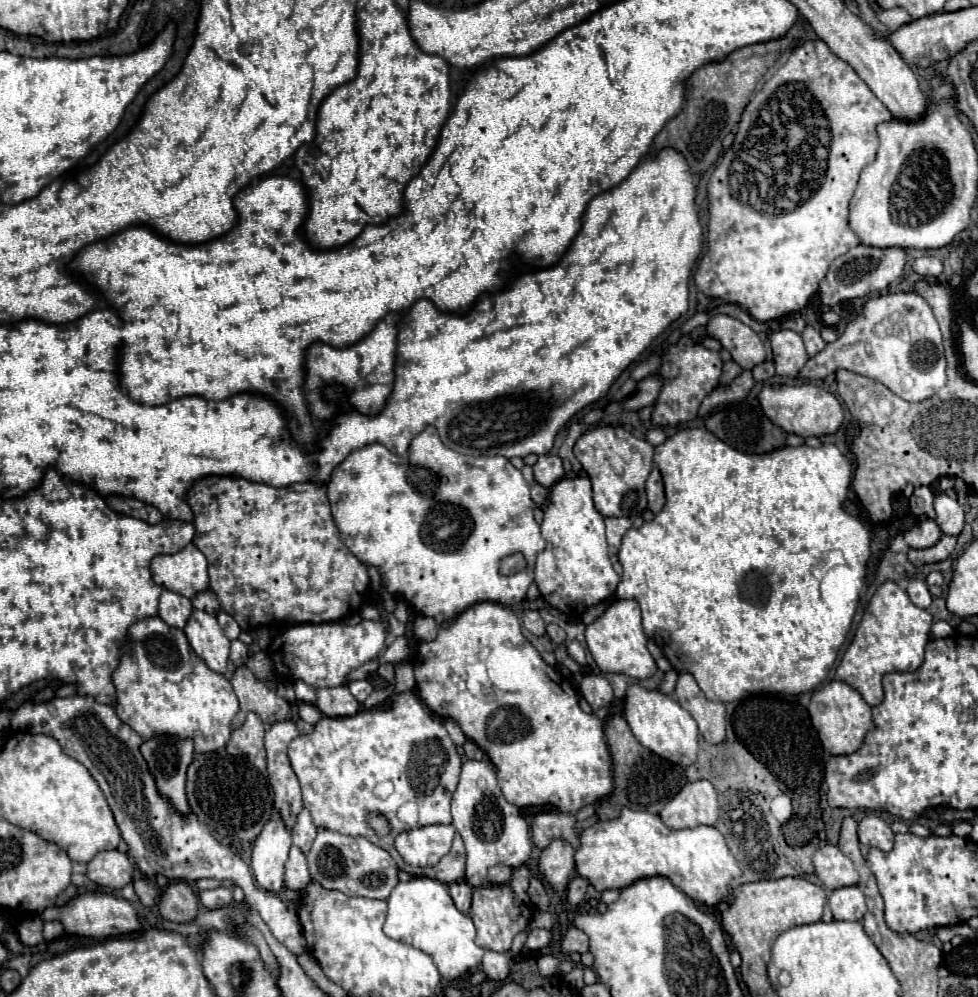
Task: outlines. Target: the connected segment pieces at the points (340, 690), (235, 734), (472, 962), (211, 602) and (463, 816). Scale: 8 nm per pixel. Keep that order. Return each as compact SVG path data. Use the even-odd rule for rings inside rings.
M346 685L340 687L324 687L316 691L318 701L316 707L326 717L342 717L342 715L354 715L360 709L360 703L352 697Z
M246 715L244 725L232 731L228 745L222 751L194 755L194 761L188 767L186 795L190 811L198 815L200 823L210 825L210 821L214 821L212 825L216 827L212 829L216 829L218 839L254 841L260 835L264 823L268 823L268 819L272 817L274 795L272 787L268 785L264 725L258 715Z
M414 877L412 881L398 883L394 887L388 897L384 933L390 939L396 939L430 955L446 981L454 981L464 973L480 967L482 955L486 953L486 949L476 945L476 927L472 919L456 909L448 887L430 877Z
M208 589L208 591L200 591L194 599L192 599L192 605L194 609L202 609L206 613L212 613L212 615L218 615L220 611L220 603L216 599L216 595Z
M466 761L462 765L460 783L452 799L452 827L462 835L466 845L466 883L480 887L486 883L486 871L494 865L520 867L532 855L528 825L520 817L518 807L502 797L496 781L494 765L488 761Z

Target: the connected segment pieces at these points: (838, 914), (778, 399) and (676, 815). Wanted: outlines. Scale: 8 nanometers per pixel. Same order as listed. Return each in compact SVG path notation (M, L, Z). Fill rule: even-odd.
M858 885L840 887L832 891L828 903L836 921L860 921L866 913L864 893Z
M812 382L802 385L768 385L758 395L764 415L786 433L796 433L800 437L824 437L832 435L840 429L844 419L844 409L840 401L826 391L824 387L816 387Z
M706 779L686 783L680 793L662 809L660 817L668 827L714 825L720 813L718 793Z

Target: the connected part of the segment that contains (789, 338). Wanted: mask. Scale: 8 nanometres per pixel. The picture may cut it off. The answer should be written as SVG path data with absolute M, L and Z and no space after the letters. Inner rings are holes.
M778 329L770 337L776 373L784 377L796 377L808 361L802 337L790 329Z

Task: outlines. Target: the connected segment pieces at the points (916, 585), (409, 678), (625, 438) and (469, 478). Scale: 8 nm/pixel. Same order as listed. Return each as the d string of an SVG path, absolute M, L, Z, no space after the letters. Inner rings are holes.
M912 579L906 591L908 591L910 601L912 601L916 607L920 607L920 609L926 609L926 607L932 603L932 595L930 595L926 583L920 581L920 579Z
M408 663L396 665L396 689L394 691L412 691L414 689L414 671Z
M596 427L574 445L574 455L588 473L594 489L594 505L604 517L636 517L646 511L644 483L652 471L654 447L636 439L622 427Z
M426 427L422 433L418 433L408 449L406 457L398 457L394 453L390 453L384 445L380 443L372 443L372 445L364 445L362 449L352 451L336 469L340 469L342 473L332 473L330 483L328 483L328 499L332 505L332 515L336 521L336 527L340 529L342 541L344 545L362 561L368 565L374 565L382 577L382 583L386 587L388 593L392 595L400 595L402 599L406 599L408 603L412 603L412 607L428 617L434 617L438 623L446 623L450 619L454 619L456 615L460 615L466 607L480 603L480 601L494 601L494 603L502 603L502 605L514 605L520 603L526 597L526 589L528 585L534 581L534 561L538 551L542 551L544 545L544 537L540 533L540 525L534 521L534 501L530 499L530 485L526 483L526 479L522 477L522 473L506 459L506 457L468 457L462 453L456 453L452 449L448 449L440 437L438 431L434 427ZM512 553L524 553L528 565L524 571L514 573L514 575L500 575L498 573L498 565L500 559Z

